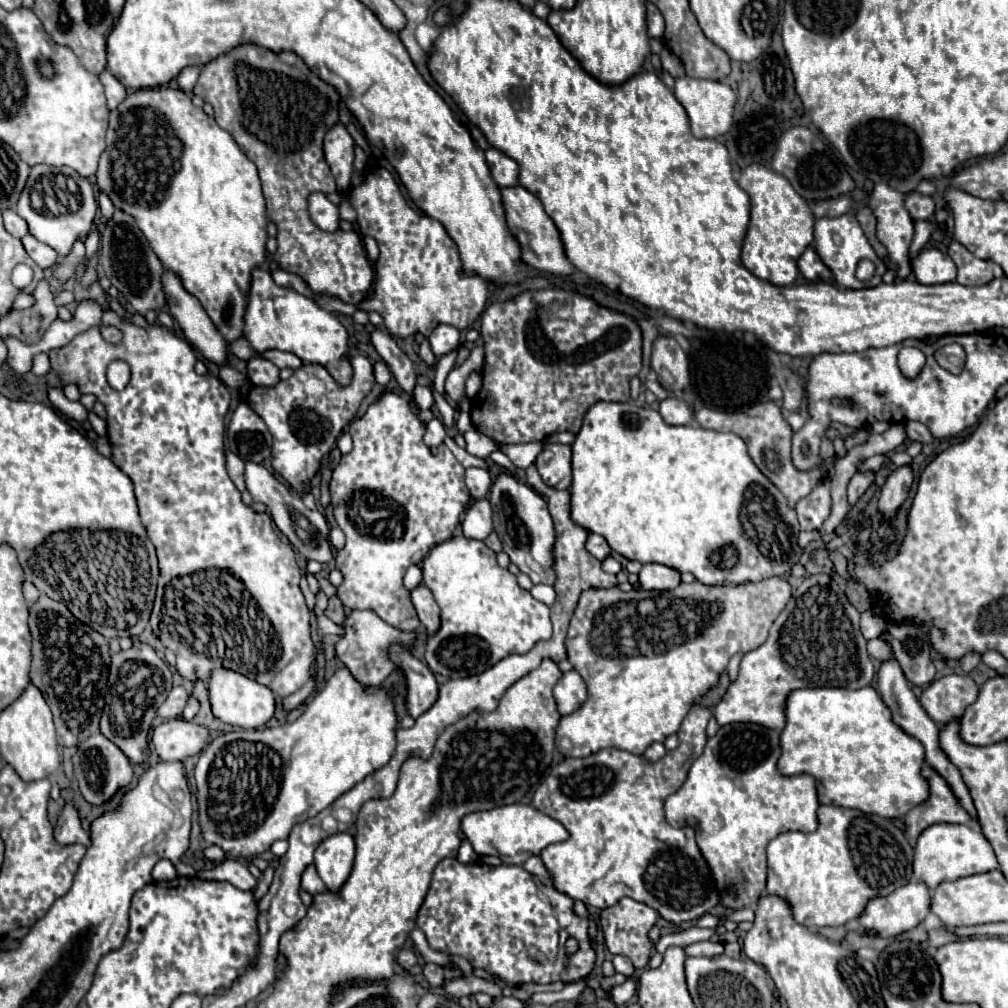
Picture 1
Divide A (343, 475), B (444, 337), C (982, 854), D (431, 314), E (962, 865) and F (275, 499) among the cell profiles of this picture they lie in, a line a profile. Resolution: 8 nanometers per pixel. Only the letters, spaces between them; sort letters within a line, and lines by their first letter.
A
B
C E
D
F

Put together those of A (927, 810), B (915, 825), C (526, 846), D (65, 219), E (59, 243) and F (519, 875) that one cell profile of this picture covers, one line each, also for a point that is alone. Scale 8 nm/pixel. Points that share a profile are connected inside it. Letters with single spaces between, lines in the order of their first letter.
A B
C
D E
F

